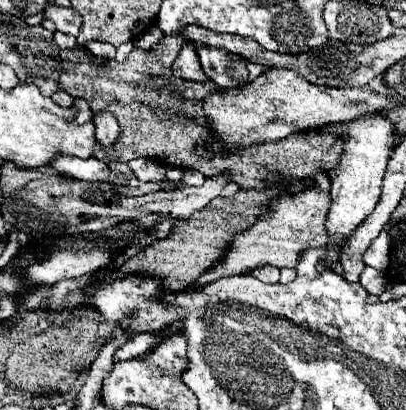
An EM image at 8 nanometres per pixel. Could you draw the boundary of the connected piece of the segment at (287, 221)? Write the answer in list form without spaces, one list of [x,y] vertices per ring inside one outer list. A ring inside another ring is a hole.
[[[324,169],[316,171],[310,179],[280,179],[280,183],[274,183],[270,187],[278,187],[280,195],[272,197],[266,207],[262,207],[262,215],[250,225],[246,231],[236,233],[230,245],[224,249],[222,257],[210,267],[210,271],[202,273],[198,281],[192,285],[192,289],[198,289],[206,283],[212,283],[222,277],[230,275],[242,275],[250,273],[256,267],[274,265],[274,267],[294,267],[298,263],[298,255],[310,247],[326,247],[330,241],[330,235],[326,233],[326,219],[330,211],[330,177]],[[304,183],[304,191],[292,193],[286,191],[294,185]]]

